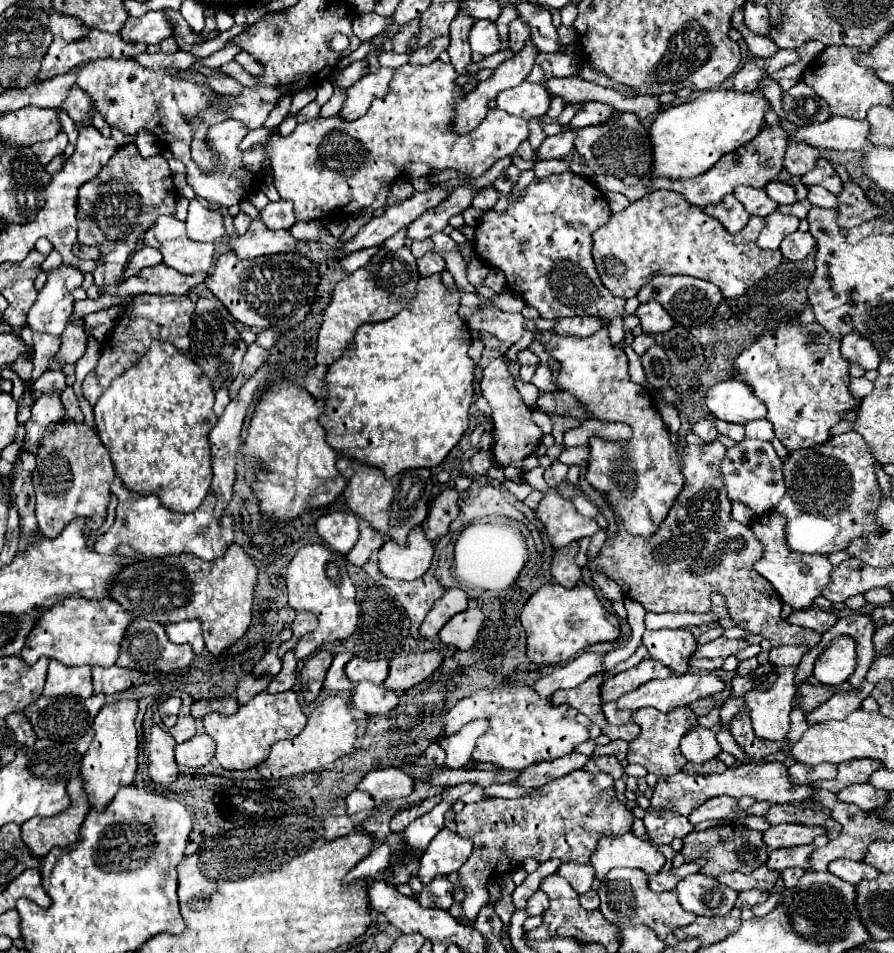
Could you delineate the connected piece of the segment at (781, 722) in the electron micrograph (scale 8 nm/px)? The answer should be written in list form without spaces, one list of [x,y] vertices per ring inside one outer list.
[[[776,668],[780,674],[776,684],[770,690],[750,690],[744,700],[750,708],[752,728],[756,730],[756,736],[762,736],[764,740],[784,740],[790,730],[790,702],[796,692],[794,688],[794,672],[792,668]]]

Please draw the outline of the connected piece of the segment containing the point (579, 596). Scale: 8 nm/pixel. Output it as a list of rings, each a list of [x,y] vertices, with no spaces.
[[[544,584],[522,608],[520,622],[526,630],[526,654],[534,664],[562,664],[596,642],[612,642],[620,636],[618,618],[602,606],[596,592],[586,584],[572,590],[560,584]]]

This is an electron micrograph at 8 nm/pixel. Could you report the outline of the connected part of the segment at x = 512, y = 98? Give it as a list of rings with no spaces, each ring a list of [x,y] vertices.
[[[524,82],[516,88],[508,88],[500,92],[496,98],[496,108],[504,110],[508,114],[520,116],[520,118],[534,118],[534,116],[544,116],[550,106],[550,96],[540,84],[530,84]]]

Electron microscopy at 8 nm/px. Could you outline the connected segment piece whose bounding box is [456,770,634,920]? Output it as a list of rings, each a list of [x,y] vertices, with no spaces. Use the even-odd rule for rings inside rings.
[[[574,770],[574,772],[570,772],[570,774],[566,774],[566,776],[558,778],[558,780],[552,780],[548,784],[540,786],[532,794],[516,798],[516,800],[482,798],[476,804],[466,804],[456,814],[458,834],[462,838],[470,838],[474,842],[474,854],[458,870],[460,884],[466,890],[466,900],[462,902],[464,918],[474,920],[478,910],[488,902],[486,884],[488,884],[490,876],[512,872],[512,870],[520,868],[526,858],[534,858],[536,862],[546,862],[550,858],[560,858],[562,862],[586,864],[590,860],[592,852],[596,850],[600,838],[604,838],[604,836],[622,836],[622,834],[630,832],[632,822],[634,822],[632,812],[628,812],[626,804],[616,798],[612,776],[608,776],[604,772],[590,774],[586,770]]]

